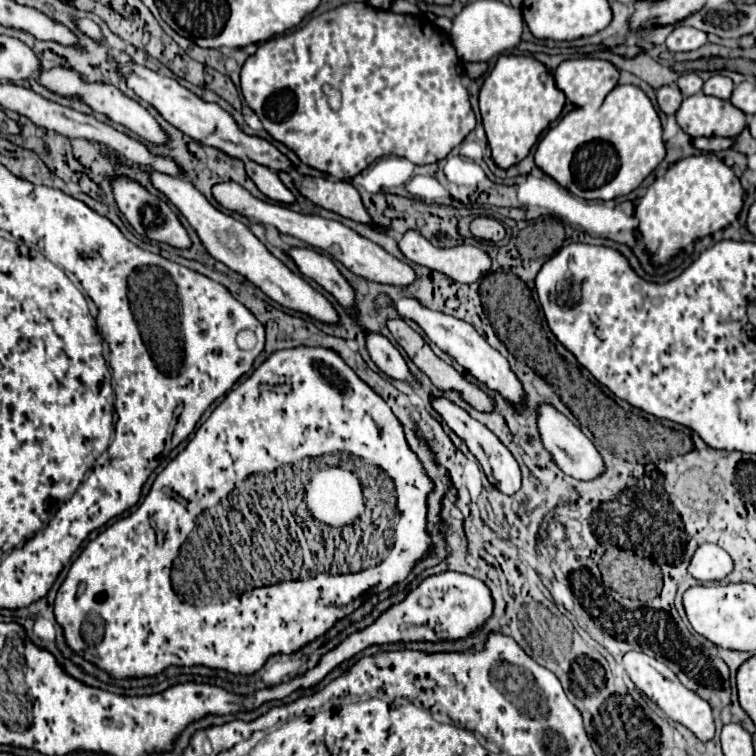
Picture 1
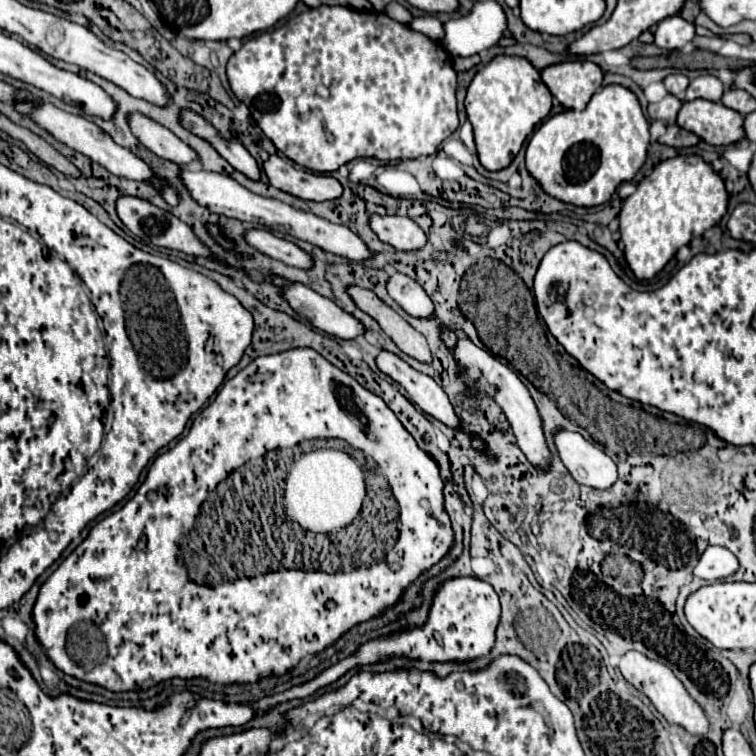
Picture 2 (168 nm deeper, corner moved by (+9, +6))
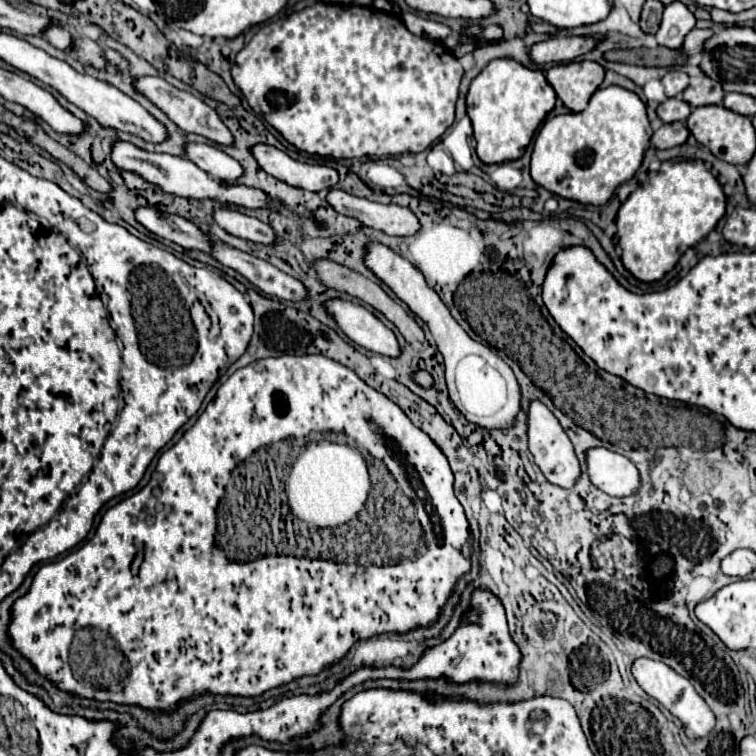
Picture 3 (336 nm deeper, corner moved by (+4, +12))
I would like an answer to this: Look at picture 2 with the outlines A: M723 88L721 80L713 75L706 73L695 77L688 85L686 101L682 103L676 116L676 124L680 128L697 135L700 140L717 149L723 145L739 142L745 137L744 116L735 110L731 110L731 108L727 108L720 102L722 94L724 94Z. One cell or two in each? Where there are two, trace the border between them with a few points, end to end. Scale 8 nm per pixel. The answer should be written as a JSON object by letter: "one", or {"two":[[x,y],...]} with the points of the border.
{"A":{"two":[[686,101],[698,97],[710,101],[719,101]]}}

